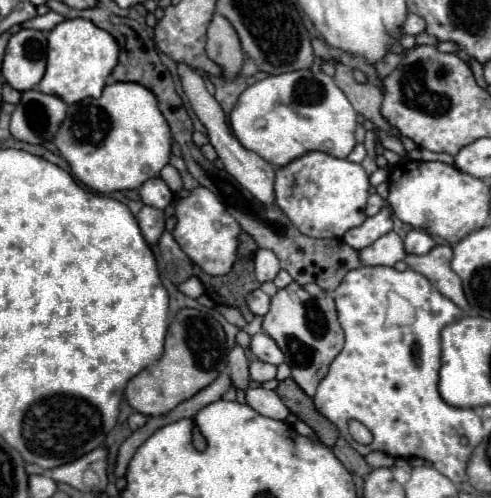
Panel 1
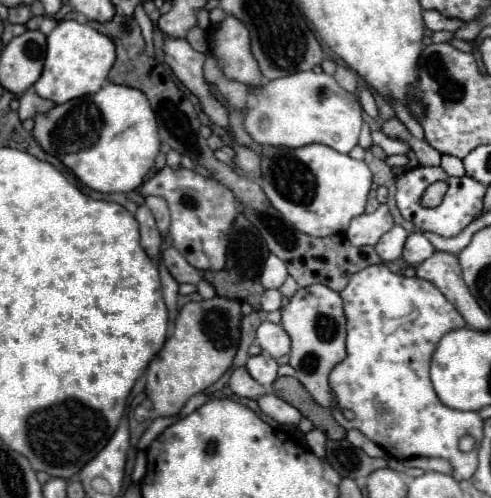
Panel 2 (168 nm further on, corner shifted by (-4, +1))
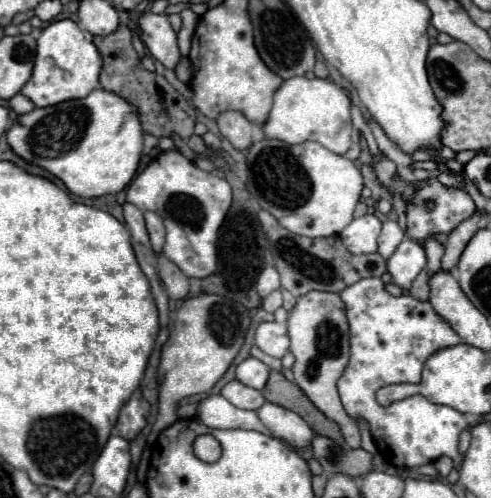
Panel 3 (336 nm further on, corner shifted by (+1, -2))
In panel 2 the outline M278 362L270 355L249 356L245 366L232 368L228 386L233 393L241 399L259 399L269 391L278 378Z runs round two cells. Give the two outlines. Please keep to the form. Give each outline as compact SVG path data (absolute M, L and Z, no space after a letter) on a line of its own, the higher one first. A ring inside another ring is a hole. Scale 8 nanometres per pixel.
M263 353L261 355L249 356L245 364L246 371L252 376L254 381L265 387L271 387L278 378L278 362L270 355Z
M245 366L232 368L229 379L227 385L230 387L233 396L241 399L257 400L269 391L268 387L262 386L252 379Z

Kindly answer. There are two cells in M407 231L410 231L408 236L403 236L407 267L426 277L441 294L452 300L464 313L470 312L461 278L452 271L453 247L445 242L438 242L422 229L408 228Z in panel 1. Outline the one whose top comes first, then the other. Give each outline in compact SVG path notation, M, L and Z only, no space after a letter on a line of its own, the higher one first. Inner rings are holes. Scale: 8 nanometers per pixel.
M408 228L408 236L403 236L404 249L407 254L427 254L438 244L438 240L422 229Z
M438 242L427 254L407 254L405 264L426 277L441 294L452 300L464 313L468 313L470 309L461 278L452 271L452 258L453 247L445 242Z

